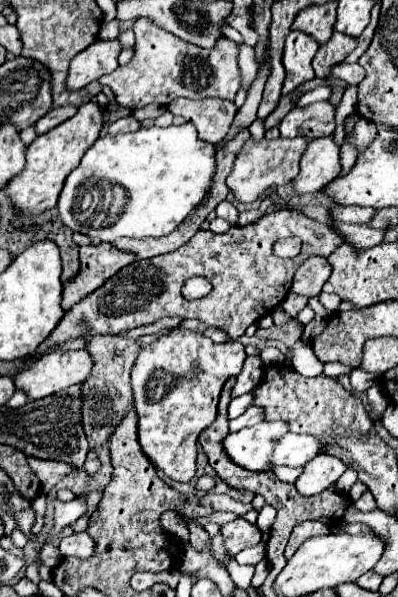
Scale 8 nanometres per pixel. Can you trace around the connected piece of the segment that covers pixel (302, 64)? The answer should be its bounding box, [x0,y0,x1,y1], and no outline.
[282,31,318,93]

